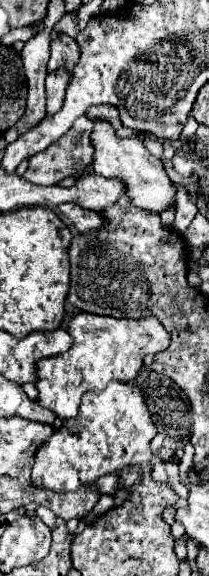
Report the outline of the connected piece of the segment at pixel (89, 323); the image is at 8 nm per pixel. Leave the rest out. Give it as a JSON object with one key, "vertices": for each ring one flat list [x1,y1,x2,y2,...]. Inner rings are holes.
{"vertices":[[89,312,77,314,71,322,67,332,73,338,73,346,69,352,59,354,55,358,45,358,37,362,37,388,39,398,37,402,43,408,49,408,67,422,69,418,77,416,81,398,89,390,103,390,111,380,131,382,135,380,137,372,143,366,143,358,151,352,163,352,169,348,169,332,161,326,157,318,111,318,111,316,97,316]]}

